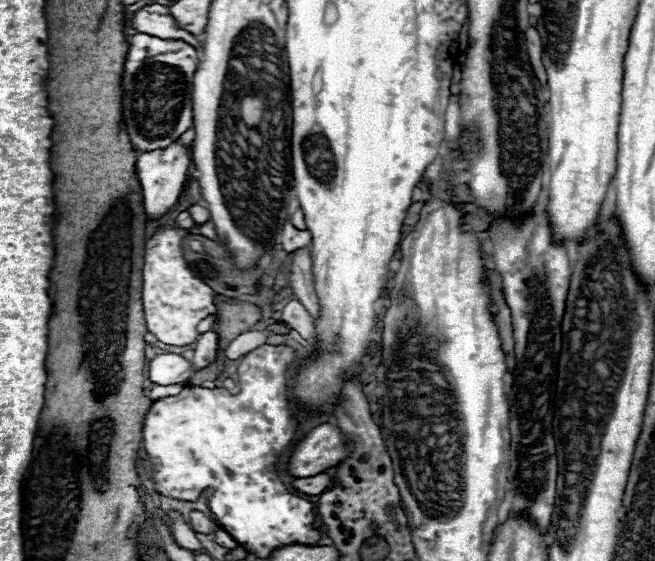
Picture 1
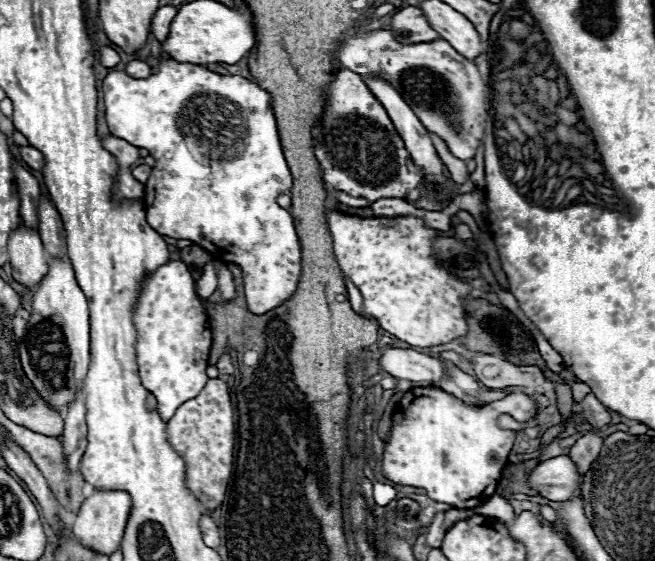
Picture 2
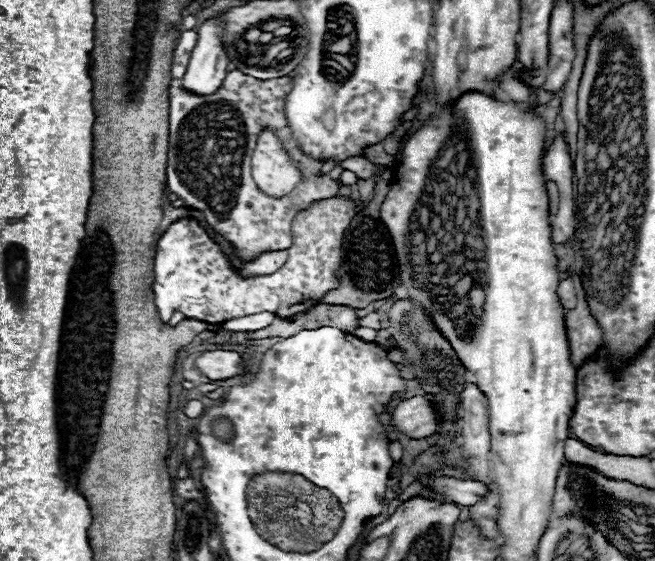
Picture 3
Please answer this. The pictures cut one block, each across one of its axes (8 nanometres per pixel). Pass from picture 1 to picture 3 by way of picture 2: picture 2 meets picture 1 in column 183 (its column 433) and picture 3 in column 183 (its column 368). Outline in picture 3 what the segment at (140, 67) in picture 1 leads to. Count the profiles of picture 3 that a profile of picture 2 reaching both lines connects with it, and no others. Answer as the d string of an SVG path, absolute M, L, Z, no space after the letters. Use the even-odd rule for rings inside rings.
M184 30L174 46L174 52L172 52L172 68L170 68L170 74L174 80L180 80L184 74L186 74L186 68L188 68L188 62L190 62L190 56L192 56L192 50L198 42L198 34L194 30Z

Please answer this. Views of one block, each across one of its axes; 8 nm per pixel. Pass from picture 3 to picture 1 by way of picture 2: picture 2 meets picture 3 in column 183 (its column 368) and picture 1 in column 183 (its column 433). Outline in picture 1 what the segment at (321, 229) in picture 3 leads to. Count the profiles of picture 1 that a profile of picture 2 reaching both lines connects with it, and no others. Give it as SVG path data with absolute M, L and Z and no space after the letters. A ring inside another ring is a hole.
M158 226L154 234L146 240L144 254L144 316L148 332L152 332L160 342L168 346L188 346L198 340L198 322L216 312L214 306L214 290L206 286L188 266L182 254L182 238L186 238L186 230L172 226Z

